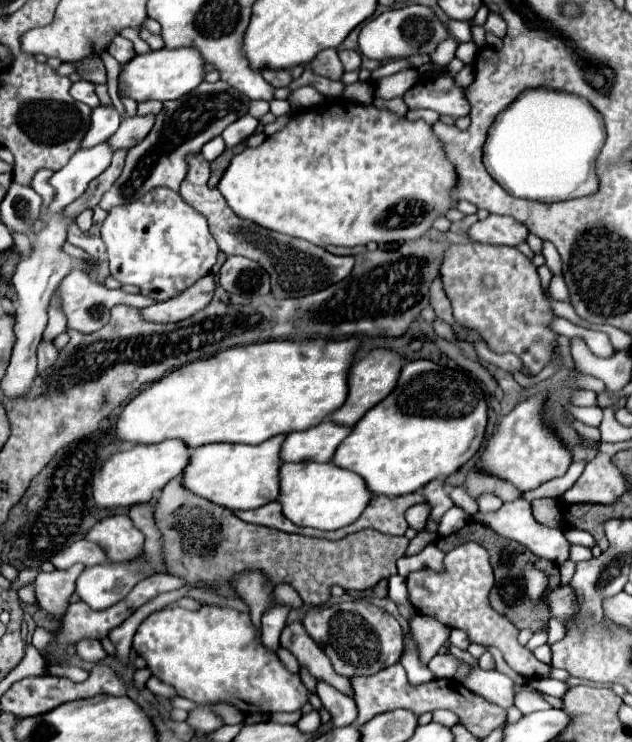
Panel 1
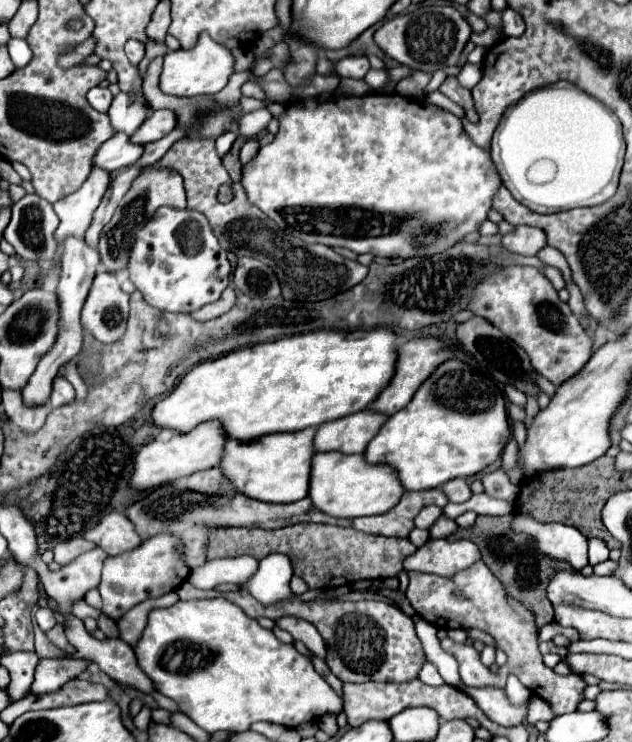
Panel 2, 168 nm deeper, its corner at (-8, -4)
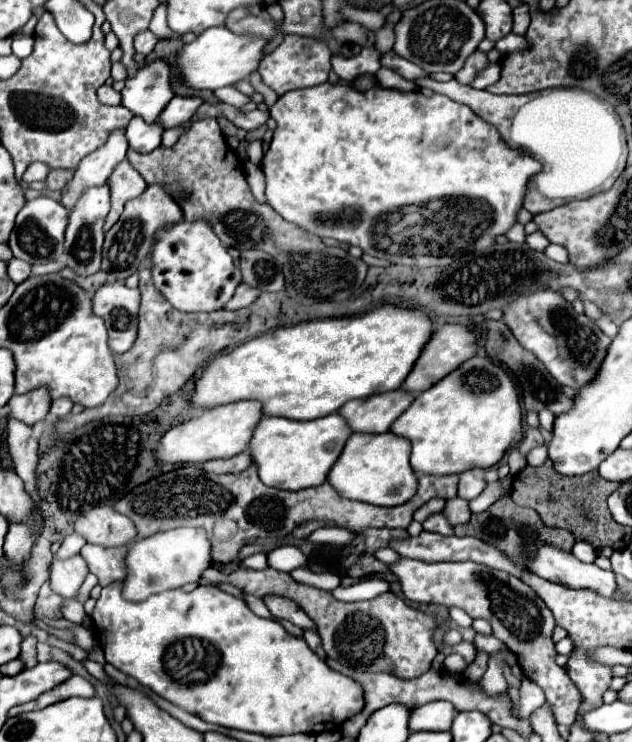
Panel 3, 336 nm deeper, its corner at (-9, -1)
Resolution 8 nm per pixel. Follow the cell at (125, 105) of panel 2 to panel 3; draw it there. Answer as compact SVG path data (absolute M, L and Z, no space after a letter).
M155 59L143 65L125 81L121 95L123 105L133 115L143 117L147 123L155 123L165 105L175 97L171 91L171 71L167 61Z

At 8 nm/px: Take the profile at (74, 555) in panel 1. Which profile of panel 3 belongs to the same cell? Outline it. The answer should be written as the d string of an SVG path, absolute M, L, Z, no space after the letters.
M73 533L73 535L65 537L65 541L61 543L61 547L59 547L59 551L55 553L53 559L69 559L69 557L77 555L83 545L85 545L85 539L81 539L77 533Z

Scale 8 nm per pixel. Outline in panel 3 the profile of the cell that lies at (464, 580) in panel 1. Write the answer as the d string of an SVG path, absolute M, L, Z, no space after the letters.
M399 557L395 563L387 565L391 573L397 575L403 595L409 601L417 603L437 603L445 607L461 607L473 619L481 617L491 623L493 635L507 643L507 647L517 655L519 665L525 675L535 681L547 697L547 703L553 709L553 715L559 725L571 725L577 715L577 707L581 705L581 693L573 687L567 671L555 663L557 651L551 639L555 629L555 617L541 601L541 597L521 579L497 571L493 567L463 561L463 563L425 563L419 559Z

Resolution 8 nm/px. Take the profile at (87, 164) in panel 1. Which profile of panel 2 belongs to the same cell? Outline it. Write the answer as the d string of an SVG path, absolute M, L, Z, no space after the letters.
M114 134L94 154L92 168L102 168L106 172L114 172L114 170L120 170L124 166L130 166L140 156L142 156L140 144L132 144L126 134Z

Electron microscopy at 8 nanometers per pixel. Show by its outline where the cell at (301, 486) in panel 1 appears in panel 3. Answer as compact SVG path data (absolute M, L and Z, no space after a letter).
M353 433L327 475L327 481L347 499L357 499L373 505L401 505L417 491L417 475L409 463L411 441L395 433Z

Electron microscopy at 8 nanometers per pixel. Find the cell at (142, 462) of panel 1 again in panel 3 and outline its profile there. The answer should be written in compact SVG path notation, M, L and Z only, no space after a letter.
M237 401L205 409L203 415L169 429L157 449L157 457L165 463L203 463L209 459L229 459L249 447L257 423L263 419L259 401Z

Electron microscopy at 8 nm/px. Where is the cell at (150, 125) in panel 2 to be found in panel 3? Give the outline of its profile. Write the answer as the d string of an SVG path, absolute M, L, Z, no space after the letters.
M175 95L169 105L163 109L163 113L159 115L159 123L165 127L165 129L171 129L171 127L177 127L177 125L183 125L187 123L195 111L199 109L199 105L203 103L201 97L179 97Z

